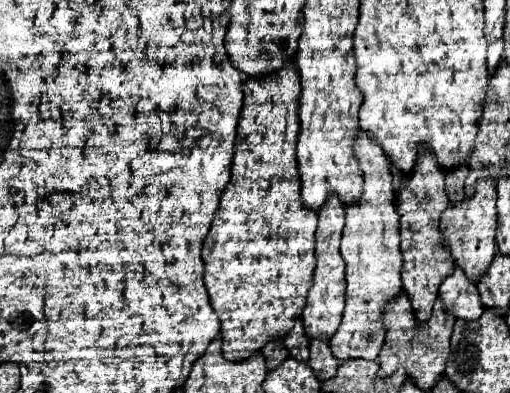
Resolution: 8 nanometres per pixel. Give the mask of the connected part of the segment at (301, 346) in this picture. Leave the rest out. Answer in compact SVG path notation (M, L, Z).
M296 318L294 328L284 336L284 346L288 348L290 356L294 356L296 360L308 362L308 346L310 346L310 338L306 336L302 318Z

